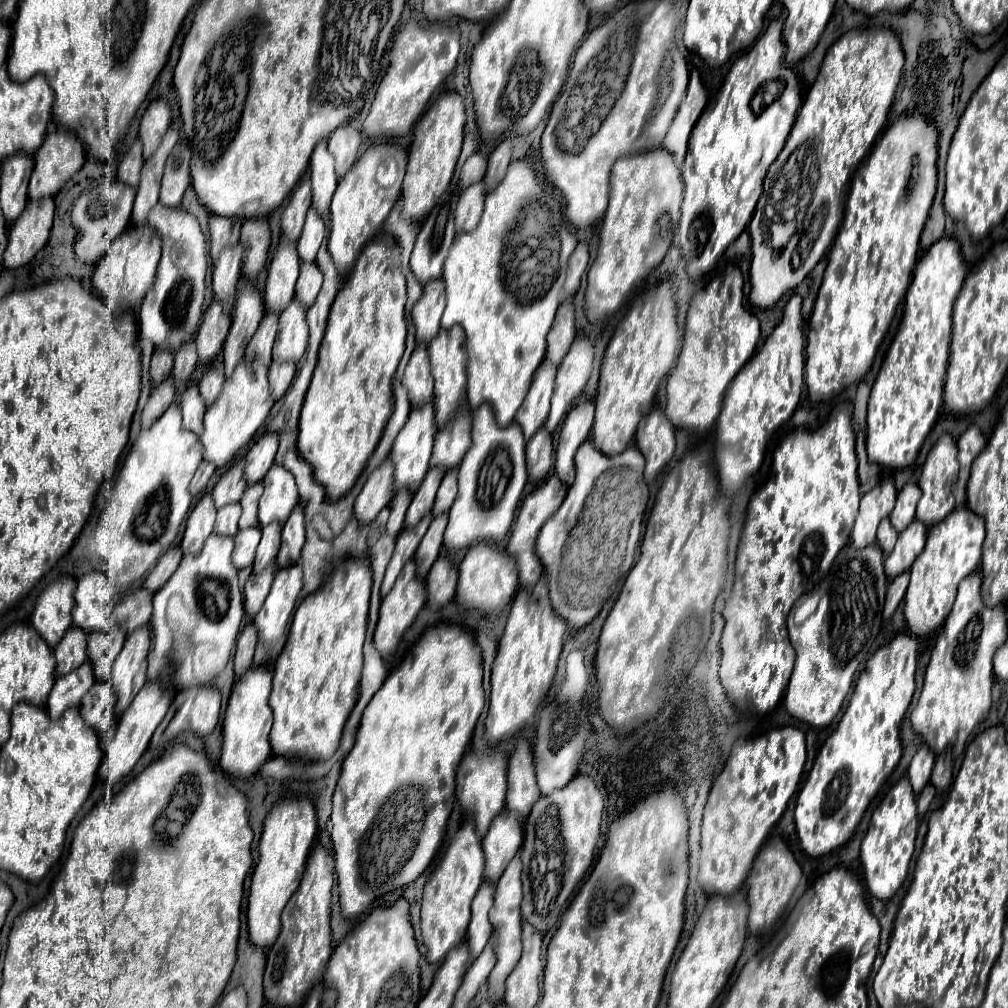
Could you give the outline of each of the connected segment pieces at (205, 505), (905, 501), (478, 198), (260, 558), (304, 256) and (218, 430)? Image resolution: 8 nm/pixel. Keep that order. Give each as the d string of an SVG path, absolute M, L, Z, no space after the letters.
M204 495L196 507L192 509L188 521L186 521L186 531L184 531L184 539L180 543L184 553L198 553L204 547L204 541L212 535L212 527L214 527L214 519L216 519L216 507L210 495Z
M906 483L904 489L898 493L896 507L890 515L890 523L894 525L896 531L906 529L906 525L910 525L910 521L914 521L914 511L916 511L920 497L922 497L922 491L916 483Z
M482 181L470 185L470 189L466 189L460 195L460 201L458 201L458 207L456 207L458 233L472 231L478 225L482 211L484 211L484 197L486 197L486 191L484 191Z
M266 525L262 527L262 541L258 545L256 551L256 559L254 559L254 573L260 573L264 567L272 565L276 561L278 549L280 549L280 525Z
M310 209L302 237L298 241L298 255L302 261L312 263L316 259L316 253L324 241L324 235L326 235L326 227L322 217L316 213L316 209Z
M244 359L242 365L234 369L232 377L226 379L224 389L218 395L218 401L214 401L214 405L208 407L204 417L204 431L200 435L200 443L204 445L204 461L224 467L238 455L242 447L246 447L252 441L258 427L264 423L274 405L274 401L270 401L266 373L268 369L264 365L258 365L258 361Z

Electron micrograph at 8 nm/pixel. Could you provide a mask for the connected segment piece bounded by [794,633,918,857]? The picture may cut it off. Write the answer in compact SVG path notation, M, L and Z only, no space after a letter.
M908 633L880 647L860 671L850 705L836 731L822 745L796 799L794 823L800 847L810 857L826 855L848 843L872 797L902 757L900 721L914 695L918 641Z

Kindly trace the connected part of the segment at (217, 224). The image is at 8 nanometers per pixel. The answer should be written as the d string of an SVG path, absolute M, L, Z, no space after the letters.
M212 215L210 217L210 233L212 233L212 243L210 243L210 255L216 261L220 251L230 245L232 237L232 219L230 217L220 217Z

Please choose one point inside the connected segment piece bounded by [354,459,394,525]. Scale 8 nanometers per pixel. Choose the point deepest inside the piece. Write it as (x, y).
(377, 492)

